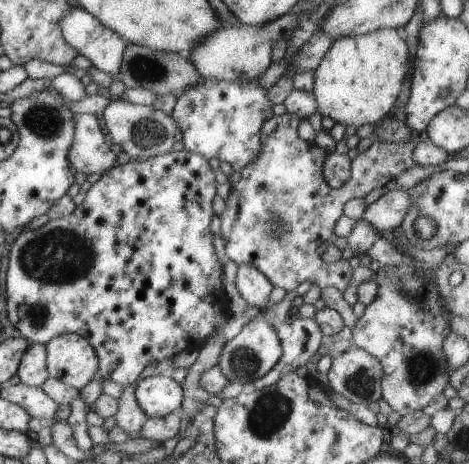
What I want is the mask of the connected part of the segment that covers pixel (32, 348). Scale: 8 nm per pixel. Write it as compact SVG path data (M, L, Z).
M29 344L20 359L17 375L20 383L40 387L48 379L45 363L45 345Z

